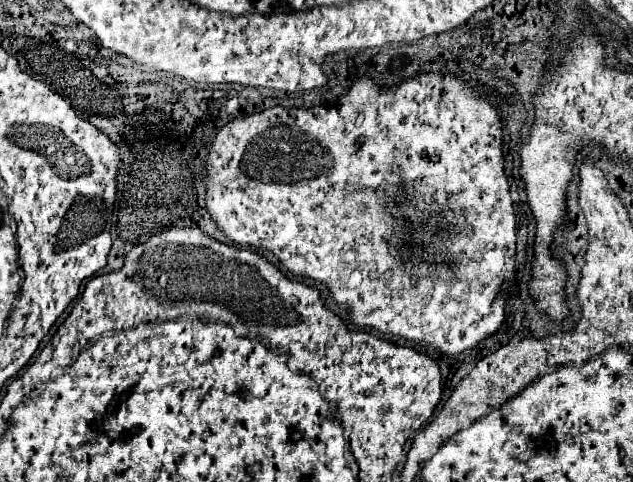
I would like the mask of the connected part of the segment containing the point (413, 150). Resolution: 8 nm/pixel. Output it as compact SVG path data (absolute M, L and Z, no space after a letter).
M421 73L417 75L415 79L409 79L409 81L403 81L399 87L395 89L389 89L389 91L379 91L377 85L373 83L373 79L365 77L365 75L359 75L359 79L351 85L347 97L339 99L337 105L331 105L331 107L313 107L313 109L283 109L283 107L273 107L273 109L267 109L267 111L261 111L261 113L253 113L253 115L245 115L241 119L233 119L231 123L227 123L215 137L213 141L213 147L211 147L211 153L209 153L209 159L207 159L207 209L213 217L213 221L217 221L217 225L221 227L221 231L233 239L235 243L243 245L243 247L265 247L269 251L273 251L279 261L283 263L285 269L289 269L293 275L297 277L311 277L315 281L323 281L327 283L333 299L347 307L349 309L349 315L353 319L353 323L357 327L373 327L377 329L379 333L383 335L399 335L399 337L405 337L405 339L411 339L419 345L433 345L437 349L441 349L443 353L447 355L457 355L473 345L477 345L479 341L487 339L491 333L495 333L495 329L503 323L505 319L505 299L507 299L507 293L509 286L503 285L503 283L513 282L514 270L515 270L515 255L517 243L517 220L515 211L513 208L513 201L509 199L509 183L507 183L507 177L503 173L503 153L501 153L501 117L499 117L499 111L487 101L487 99L481 99L469 83L465 83L465 79L461 77L455 77L455 75L439 75L439 73Z

